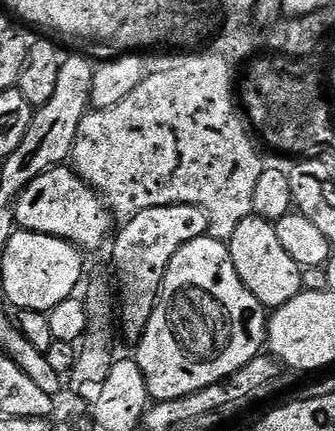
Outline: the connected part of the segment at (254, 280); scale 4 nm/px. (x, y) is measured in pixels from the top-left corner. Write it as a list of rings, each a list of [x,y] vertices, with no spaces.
[[[256,215],[243,219],[243,223],[235,227],[235,235],[231,235],[227,244],[231,263],[235,263],[235,271],[239,271],[239,279],[243,279],[247,291],[251,291],[251,295],[255,295],[255,299],[259,299],[266,310],[277,310],[302,293],[303,270],[295,263],[295,259],[291,259],[291,255],[287,255],[283,243],[279,243],[274,222],[265,221]]]

